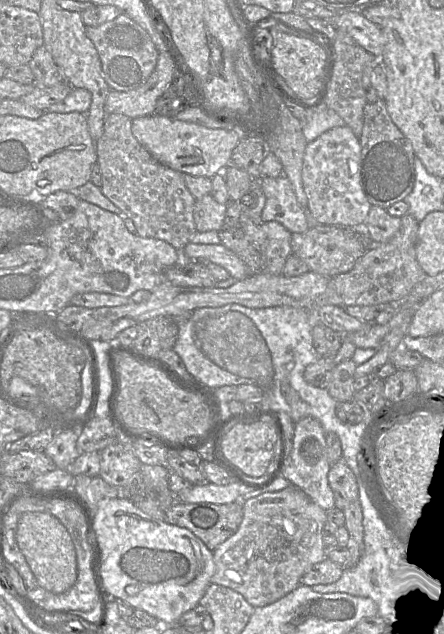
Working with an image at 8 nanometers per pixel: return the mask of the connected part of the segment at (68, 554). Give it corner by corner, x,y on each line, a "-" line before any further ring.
47,512
24,513
16,529
16,542
34,574
38,586
54,594
68,591
77,579
77,559
67,529

